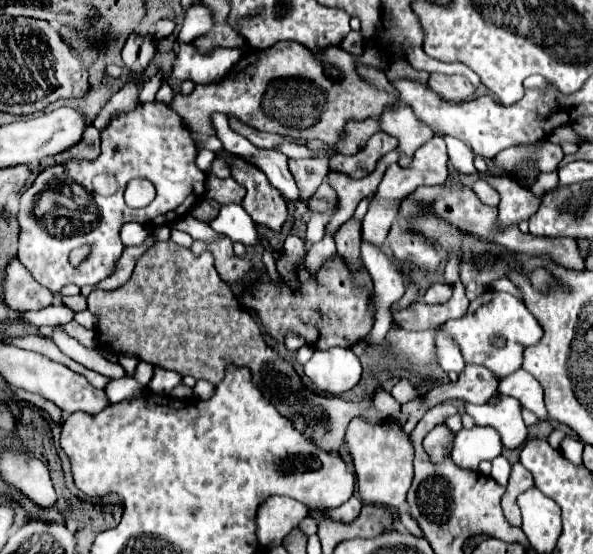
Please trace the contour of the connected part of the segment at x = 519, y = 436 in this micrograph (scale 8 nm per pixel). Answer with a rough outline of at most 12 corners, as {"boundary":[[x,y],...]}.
{"boundary":[[521,402],[467,404],[479,426],[495,428],[505,448],[527,440]]}

